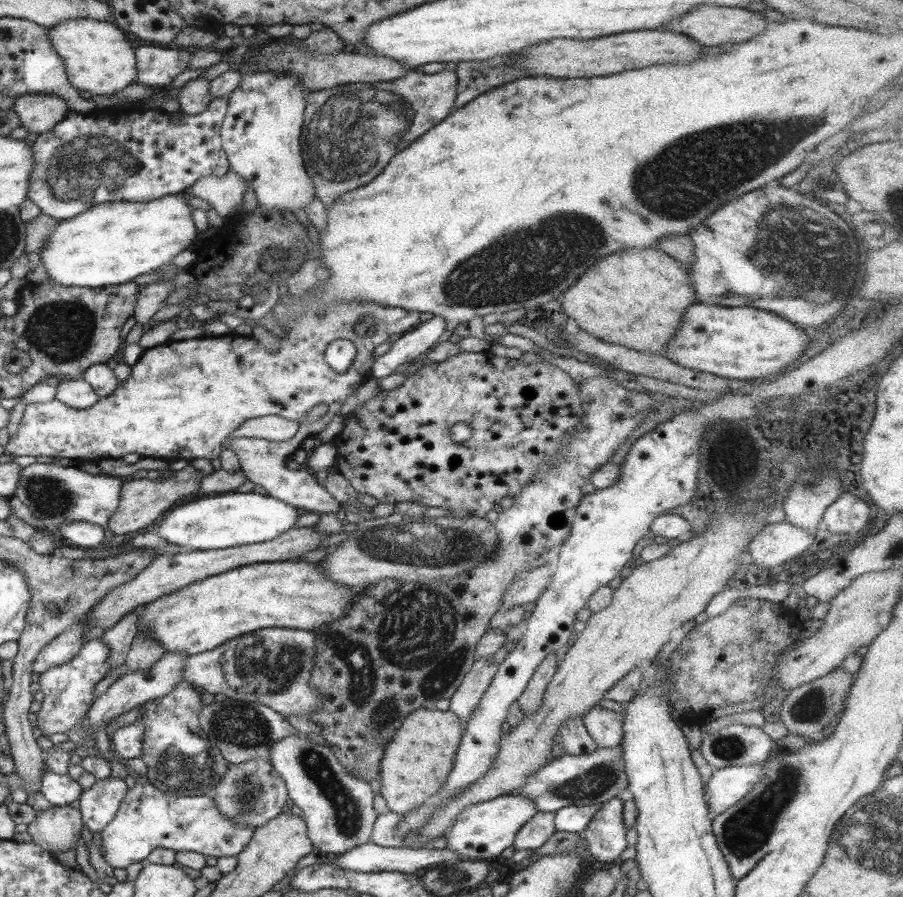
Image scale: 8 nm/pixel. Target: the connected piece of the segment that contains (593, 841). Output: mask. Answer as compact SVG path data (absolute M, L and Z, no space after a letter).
M616 797L602 804L582 833L587 840L585 849L595 858L594 865L615 867L619 863L620 854L629 845L623 822L624 799Z

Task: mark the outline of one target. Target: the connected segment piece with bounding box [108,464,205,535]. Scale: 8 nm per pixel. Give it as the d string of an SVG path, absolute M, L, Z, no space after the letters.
M191 464L175 471L175 476L165 480L157 479L125 479L122 487L120 502L116 512L110 517L108 526L114 534L130 534L152 529L154 520L170 510L178 500L196 494L201 487L204 473L195 469Z

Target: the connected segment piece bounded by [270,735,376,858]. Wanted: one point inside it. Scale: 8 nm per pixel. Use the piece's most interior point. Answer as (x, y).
(338, 810)

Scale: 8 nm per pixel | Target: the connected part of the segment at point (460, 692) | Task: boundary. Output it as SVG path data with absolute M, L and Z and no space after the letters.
M493 657L478 659L458 690L449 698L449 711L456 714L463 724L470 720L480 699L486 694L497 668L493 663Z

